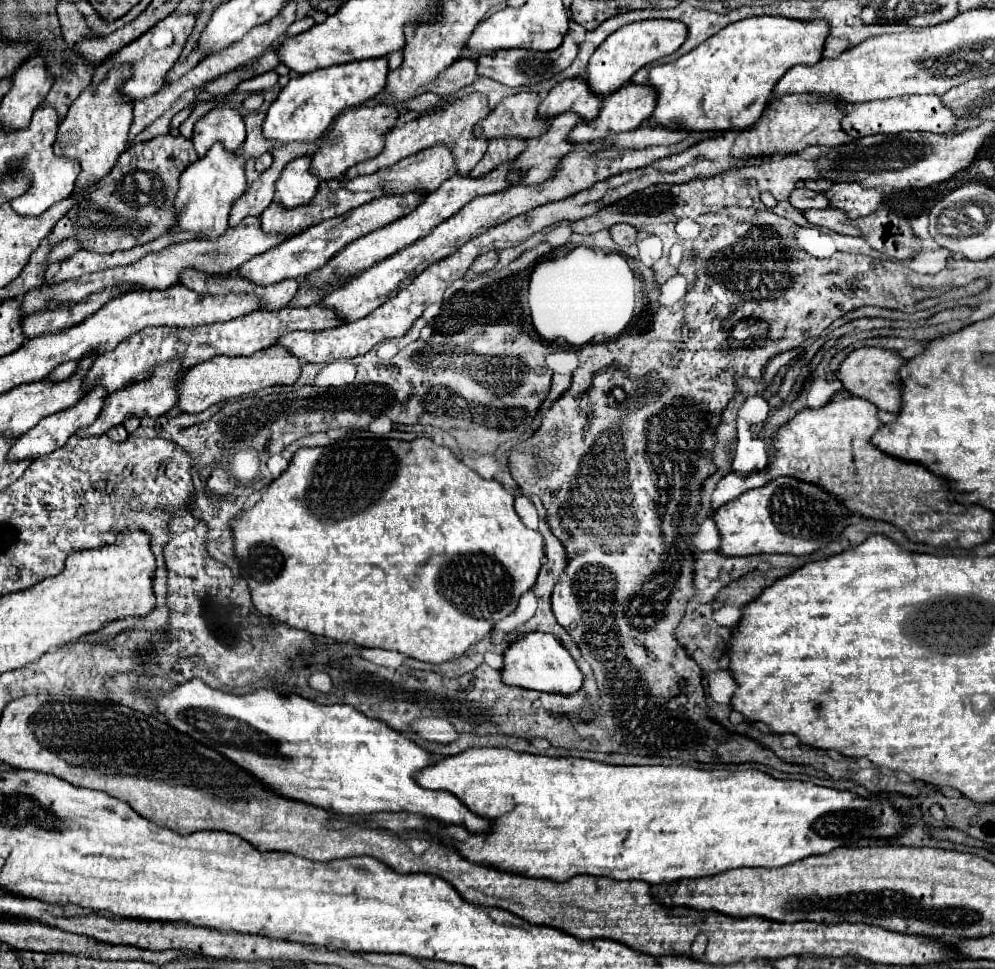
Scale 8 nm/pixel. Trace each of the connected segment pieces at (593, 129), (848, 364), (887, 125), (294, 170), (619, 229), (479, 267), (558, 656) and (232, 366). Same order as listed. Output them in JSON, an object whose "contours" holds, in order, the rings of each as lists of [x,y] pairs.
{"contours":[[[[625,84],[621,86],[617,92],[609,94],[607,98],[603,98],[603,108],[599,112],[597,118],[593,118],[591,122],[581,122],[577,124],[571,134],[569,134],[569,140],[575,142],[575,144],[587,144],[591,140],[597,140],[597,138],[605,138],[607,134],[617,134],[617,132],[629,132],[629,130],[635,130],[639,128],[639,124],[653,114],[655,110],[655,102],[657,102],[657,92],[653,86],[649,84]]],[[[857,348],[853,350],[839,366],[835,372],[837,380],[843,384],[843,388],[851,396],[859,396],[863,400],[869,400],[875,404],[879,410],[885,412],[899,412],[901,410],[901,388],[899,388],[899,376],[897,370],[905,364],[907,360],[899,358],[897,352],[883,350],[883,348]]],[[[903,96],[903,98],[889,98],[889,100],[873,100],[873,102],[857,102],[849,108],[847,116],[841,122],[843,130],[851,138],[863,138],[863,136],[875,136],[875,134],[899,134],[901,130],[927,130],[927,132],[947,132],[951,126],[955,126],[955,116],[943,102],[939,102],[939,96]]],[[[301,156],[291,160],[281,172],[281,178],[275,184],[275,200],[279,200],[285,208],[307,204],[315,196],[319,188],[319,178],[311,174],[309,166],[311,156]]],[[[615,224],[609,228],[613,242],[617,242],[619,246],[631,246],[637,240],[637,230],[633,226],[627,224]]],[[[487,252],[487,254],[479,256],[471,268],[473,268],[477,274],[481,274],[481,272],[487,272],[487,270],[495,268],[497,260],[499,260],[499,254],[497,254],[497,252]]],[[[529,632],[519,636],[503,654],[501,680],[507,686],[529,688],[539,692],[555,692],[555,694],[573,694],[581,688],[583,674],[579,672],[575,660],[563,650],[559,640],[553,634],[545,632]]],[[[271,346],[267,350],[259,350],[251,356],[217,356],[207,362],[201,362],[193,366],[187,374],[185,380],[179,384],[179,408],[183,412],[203,412],[209,406],[217,402],[225,402],[267,386],[291,386],[299,380],[301,376],[301,366],[303,362],[295,358],[289,350],[283,346]]]]}

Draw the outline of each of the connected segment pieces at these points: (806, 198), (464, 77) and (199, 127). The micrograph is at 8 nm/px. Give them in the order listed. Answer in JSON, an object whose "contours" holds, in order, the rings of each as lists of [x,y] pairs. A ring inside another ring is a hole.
{"contours":[[[[793,190],[789,194],[789,202],[791,206],[795,206],[797,210],[807,210],[807,208],[827,208],[827,198],[825,194],[819,194],[819,192],[813,192],[813,190]]],[[[459,60],[455,62],[451,68],[447,68],[447,72],[443,70],[441,76],[435,78],[435,82],[431,82],[427,88],[419,90],[421,92],[435,92],[439,96],[449,96],[451,92],[469,86],[473,80],[477,80],[477,70],[475,70],[475,62],[473,60]]],[[[211,108],[195,122],[193,144],[197,154],[205,156],[215,142],[221,142],[231,152],[245,142],[245,122],[237,108]]]]}

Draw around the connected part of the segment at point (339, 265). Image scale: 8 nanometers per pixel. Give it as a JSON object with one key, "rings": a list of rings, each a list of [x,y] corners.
{"rings":[[[503,162],[501,166],[497,166],[495,170],[491,170],[489,174],[485,174],[485,178],[471,178],[471,176],[459,176],[453,174],[449,180],[443,182],[443,186],[439,186],[439,190],[429,192],[429,196],[407,216],[375,230],[369,232],[367,236],[357,238],[355,242],[351,242],[349,246],[345,246],[337,256],[333,256],[321,270],[311,272],[307,276],[309,282],[313,284],[321,284],[321,282],[333,282],[335,276],[351,276],[351,274],[359,274],[371,266],[375,266],[377,262],[381,262],[383,258],[411,246],[411,242],[415,242],[415,238],[425,238],[435,226],[439,226],[439,222],[445,222],[447,218],[455,216],[467,202],[475,200],[477,196],[485,196],[485,194],[493,194],[493,192],[501,192],[509,186],[507,176],[511,172],[515,172],[515,164],[513,162]]]}

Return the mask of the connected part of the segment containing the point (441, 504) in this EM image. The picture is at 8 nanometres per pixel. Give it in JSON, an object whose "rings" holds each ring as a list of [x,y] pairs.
{"rings":[[[381,438],[339,440],[325,448],[299,448],[291,458],[289,468],[267,486],[261,500],[249,510],[239,512],[229,526],[235,540],[235,558],[241,562],[253,604],[263,616],[285,622],[291,628],[307,630],[315,636],[327,636],[335,642],[397,650],[431,664],[443,664],[465,654],[471,644],[479,642],[491,632],[495,622],[511,614],[517,608],[519,596],[535,584],[541,558],[545,556],[543,536],[537,530],[529,530],[515,514],[513,494],[509,494],[499,482],[481,478],[477,472],[457,460],[449,448],[437,446],[429,438],[415,438],[411,442]]]}

